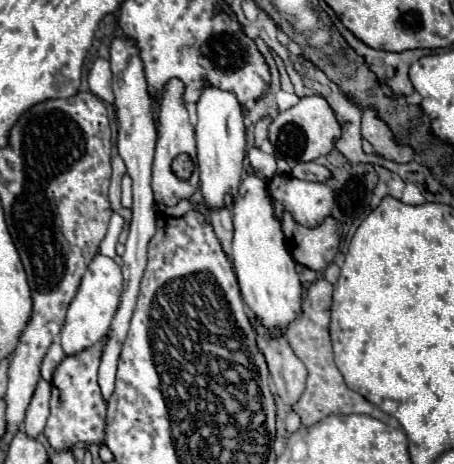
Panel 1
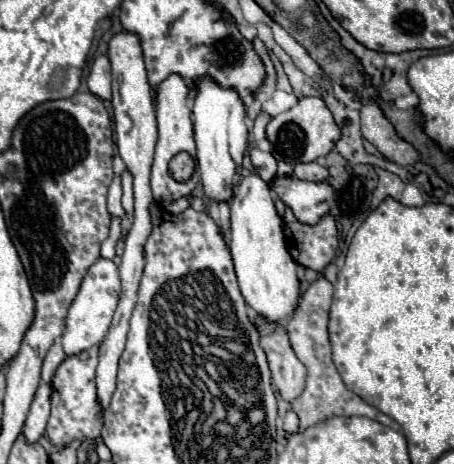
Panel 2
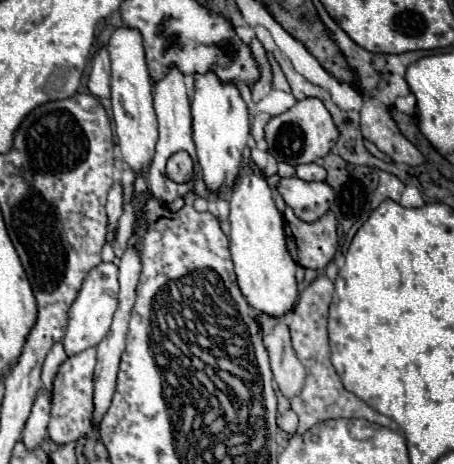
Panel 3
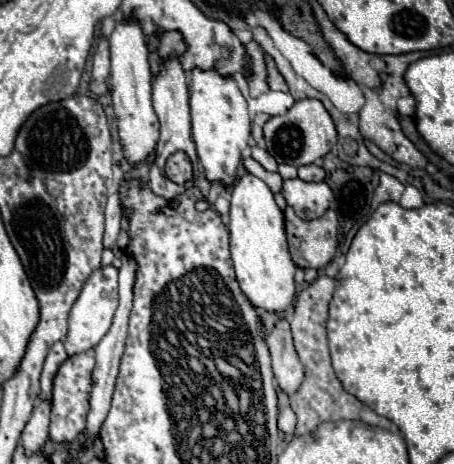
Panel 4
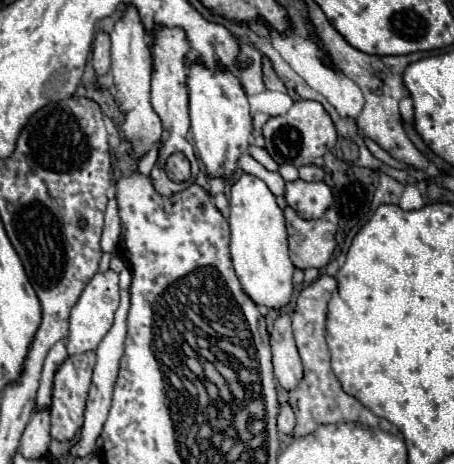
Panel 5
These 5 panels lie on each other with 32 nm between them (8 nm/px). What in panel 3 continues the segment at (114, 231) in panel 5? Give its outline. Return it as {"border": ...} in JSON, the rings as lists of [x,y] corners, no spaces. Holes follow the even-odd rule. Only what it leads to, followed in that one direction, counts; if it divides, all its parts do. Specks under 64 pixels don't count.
{"border":[[[116,182],[110,192],[108,192],[108,204],[106,204],[106,212],[108,212],[108,240],[114,238],[114,228],[118,224],[118,218],[122,216],[122,184]]]}

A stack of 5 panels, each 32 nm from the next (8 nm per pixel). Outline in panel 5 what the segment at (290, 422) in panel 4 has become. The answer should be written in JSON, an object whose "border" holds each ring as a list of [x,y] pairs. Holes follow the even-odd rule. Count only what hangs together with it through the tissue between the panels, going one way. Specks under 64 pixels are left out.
{"border":[[[288,404],[282,406],[280,408],[280,414],[278,414],[278,430],[284,432],[284,434],[292,434],[294,424],[296,424],[296,416],[294,416],[292,408]]]}

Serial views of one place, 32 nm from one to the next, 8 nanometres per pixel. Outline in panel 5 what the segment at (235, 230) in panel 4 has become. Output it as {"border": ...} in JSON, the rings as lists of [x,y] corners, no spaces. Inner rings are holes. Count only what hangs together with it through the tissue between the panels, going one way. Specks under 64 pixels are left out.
{"border":[[[242,174],[230,188],[230,254],[242,290],[254,304],[284,308],[294,292],[294,264],[288,256],[284,212],[278,208],[270,188],[252,174]]]}

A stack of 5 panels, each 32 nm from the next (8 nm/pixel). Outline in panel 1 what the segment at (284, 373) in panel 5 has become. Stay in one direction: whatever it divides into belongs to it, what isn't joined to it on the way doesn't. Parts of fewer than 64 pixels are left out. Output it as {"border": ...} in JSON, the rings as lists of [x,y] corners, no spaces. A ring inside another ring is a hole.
{"border":[[[282,334],[276,336],[258,336],[256,340],[260,352],[264,354],[272,380],[276,384],[278,396],[284,404],[294,406],[302,396],[306,386],[306,368],[300,358],[292,352],[288,340]]]}

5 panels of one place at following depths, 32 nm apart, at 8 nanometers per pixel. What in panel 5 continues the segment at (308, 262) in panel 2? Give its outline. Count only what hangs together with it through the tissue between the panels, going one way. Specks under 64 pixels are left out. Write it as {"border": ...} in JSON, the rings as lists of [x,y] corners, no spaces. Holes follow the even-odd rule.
{"border":[[[290,206],[284,208],[286,214],[286,230],[290,242],[290,258],[292,264],[300,270],[318,268],[322,270],[336,248],[336,230],[338,230],[338,214],[336,210],[324,212],[322,218],[304,220]]]}

